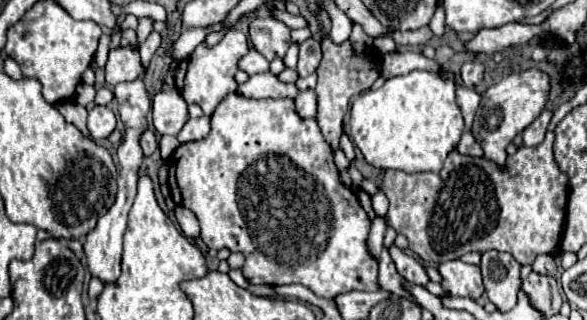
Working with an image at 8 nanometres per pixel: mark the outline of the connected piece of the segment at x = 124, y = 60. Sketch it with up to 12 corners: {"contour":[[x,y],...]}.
{"contour":[[131,47],[109,51],[107,85],[143,75],[139,51]]}

